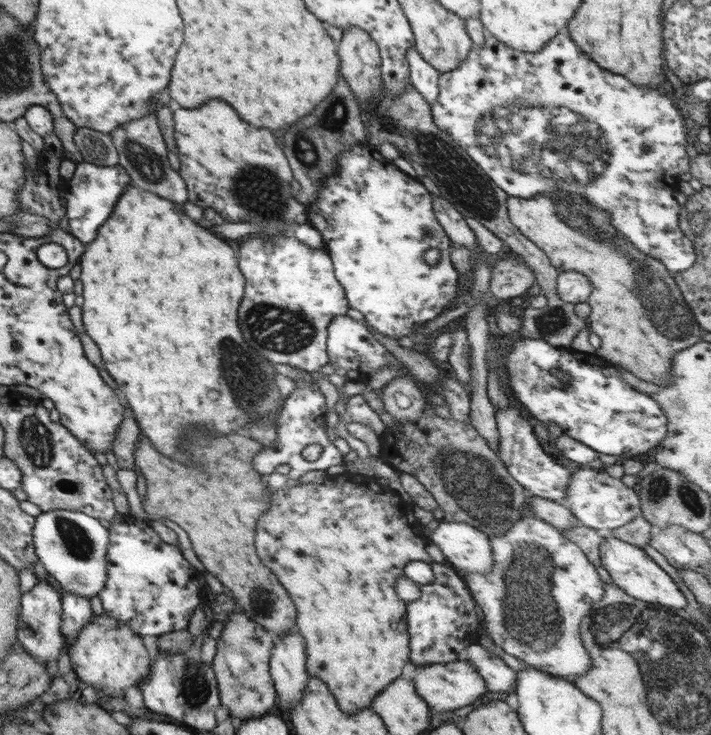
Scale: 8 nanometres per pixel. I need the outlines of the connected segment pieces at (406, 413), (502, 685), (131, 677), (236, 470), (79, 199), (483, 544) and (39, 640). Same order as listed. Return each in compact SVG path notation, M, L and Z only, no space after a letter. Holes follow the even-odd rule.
M397 374L384 390L375 393L383 400L385 410L400 424L418 422L428 402L408 375Z
M478 642L465 648L462 659L467 660L476 669L491 692L515 692L517 673Z
M106 614L94 615L80 630L78 638L69 647L69 659L78 678L89 684L94 690L101 691L102 686L113 688L124 696L126 688L138 687L142 679L149 675L150 654L140 636L132 632L126 623Z
M198 430L198 444L202 444L202 448L196 456L204 456L204 468L184 466L168 456L162 456L150 440L146 440L146 436L138 440L134 464L145 476L148 487L146 497L142 498L142 508L149 520L168 518L180 524L190 536L194 552L198 548L198 558L205 570L230 588L243 613L276 636L286 636L296 623L297 608L278 578L262 564L262 560L258 560L254 552L256 520L270 508L270 500L275 493L270 493L273 489L266 483L266 477L256 472L252 465L253 455L264 446L245 433L232 433L224 438L202 430ZM266 490L269 493L264 496ZM198 522L202 524L202 530L198 528Z
M88 162L77 163L75 171L69 175L66 202L64 202L67 210L65 215L70 226L69 232L72 232L84 245L92 242L96 238L98 228L112 214L116 200L128 185L132 185L130 175L120 164L100 167Z
M442 520L432 526L431 539L447 558L447 564L462 576L466 573L484 574L492 568L493 556L489 536L465 522Z
M42 579L30 588L29 591L22 593L21 596L21 612L18 619L22 646L34 655L39 661L52 662L58 660L61 653L61 648L66 640L61 625L61 593L57 586L52 581L43 581Z

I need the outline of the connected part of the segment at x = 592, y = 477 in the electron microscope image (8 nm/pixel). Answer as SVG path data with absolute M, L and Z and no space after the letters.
M578 470L578 472L571 474L568 490L566 490L566 500L562 504L572 511L572 514L582 526L592 529L604 529L609 533L642 514L637 488L628 488L621 479L612 477L605 470L600 470L600 472L596 472L596 470Z

